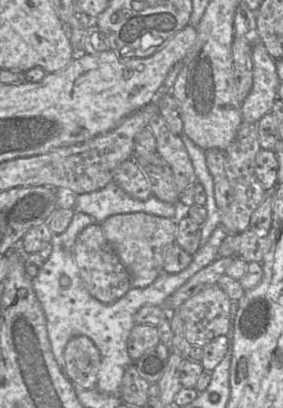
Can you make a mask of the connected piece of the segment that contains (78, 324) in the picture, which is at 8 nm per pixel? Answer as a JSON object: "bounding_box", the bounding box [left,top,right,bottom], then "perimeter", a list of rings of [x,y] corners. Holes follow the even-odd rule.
{"bounding_box":[31,212,227,388],"perimeter":[[[75,212],[67,229],[53,235],[52,251],[44,261],[38,275],[31,279],[32,287],[43,308],[47,320],[47,333],[54,358],[66,375],[64,350],[75,336],[84,335],[90,338],[101,354],[101,363],[97,382],[107,382],[113,388],[121,388],[122,378],[126,368],[133,363],[127,352],[127,339],[135,327],[135,314],[144,306],[163,306],[166,300],[193,275],[218,258],[218,249],[227,236],[225,231],[217,226],[206,244],[192,255],[191,263],[177,274],[163,271],[157,279],[146,288],[131,288],[122,298],[112,304],[103,304],[90,295],[80,277],[79,267],[75,261],[74,245],[79,233],[88,225],[95,223],[90,215]],[[68,276],[68,287],[60,285],[60,277]]]}

